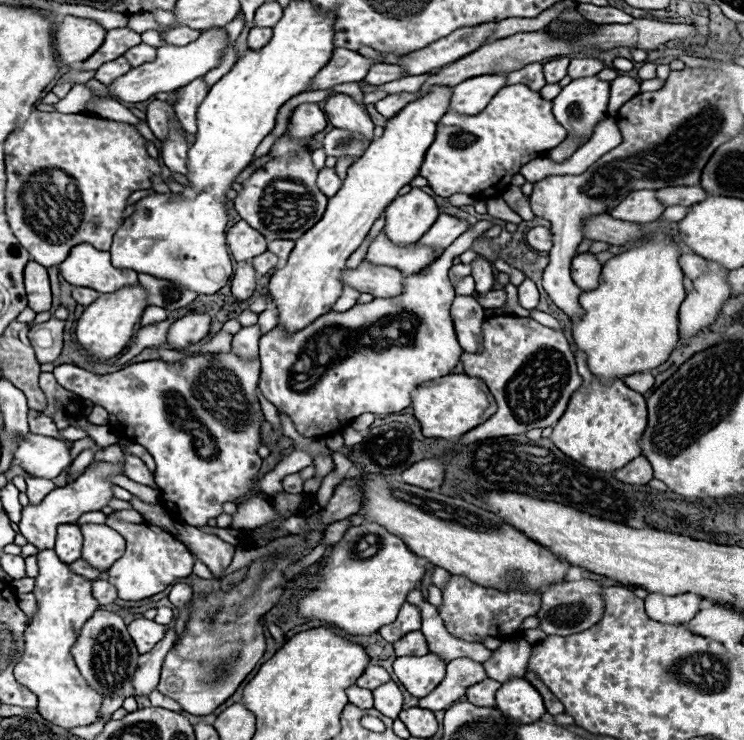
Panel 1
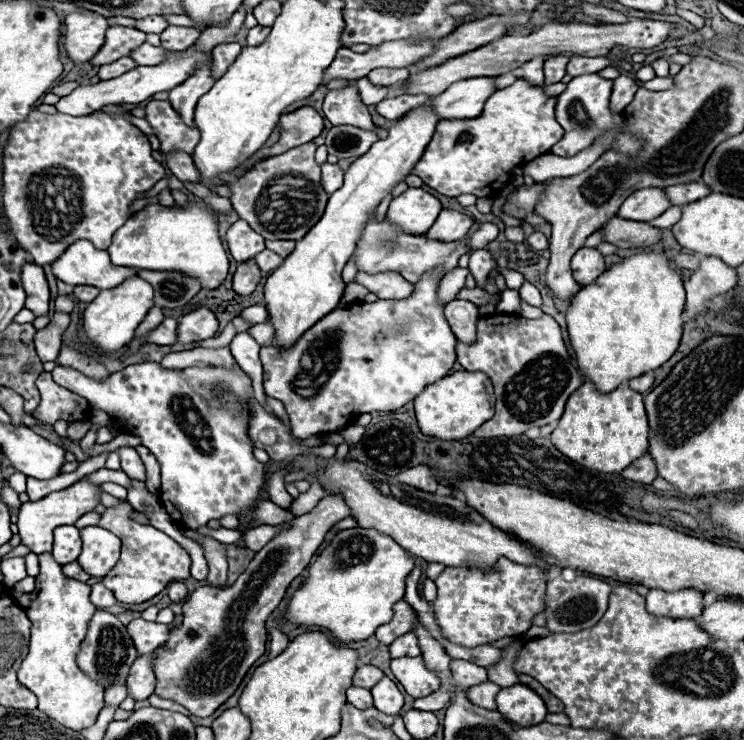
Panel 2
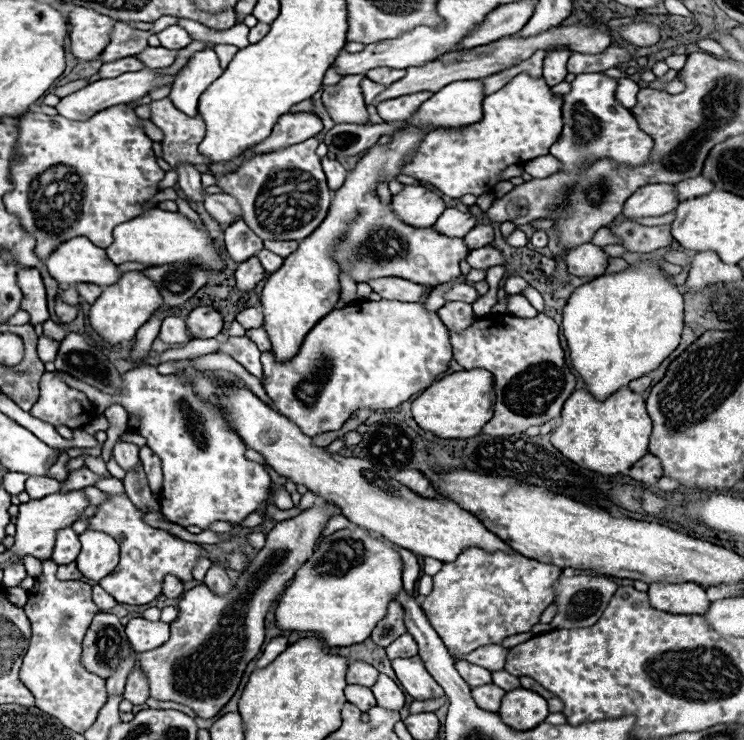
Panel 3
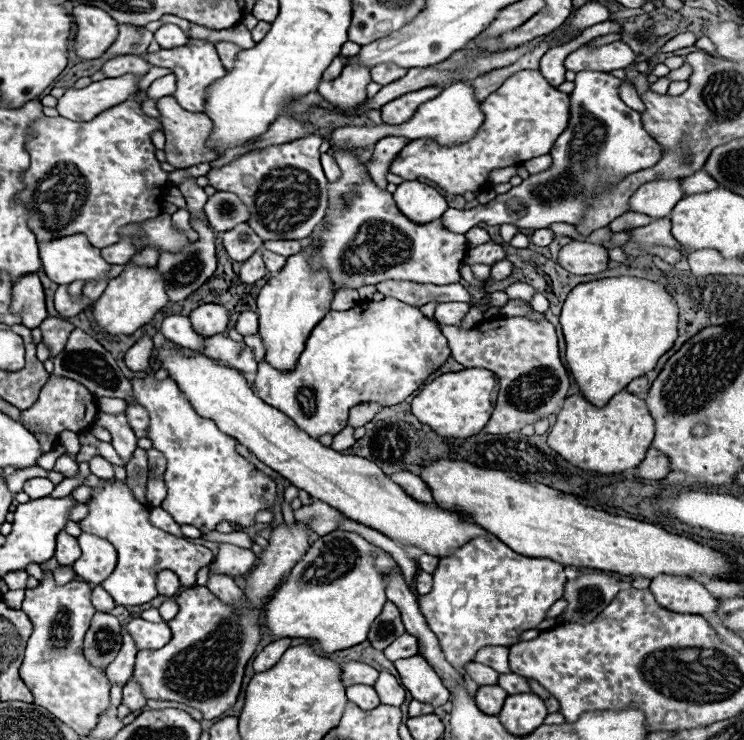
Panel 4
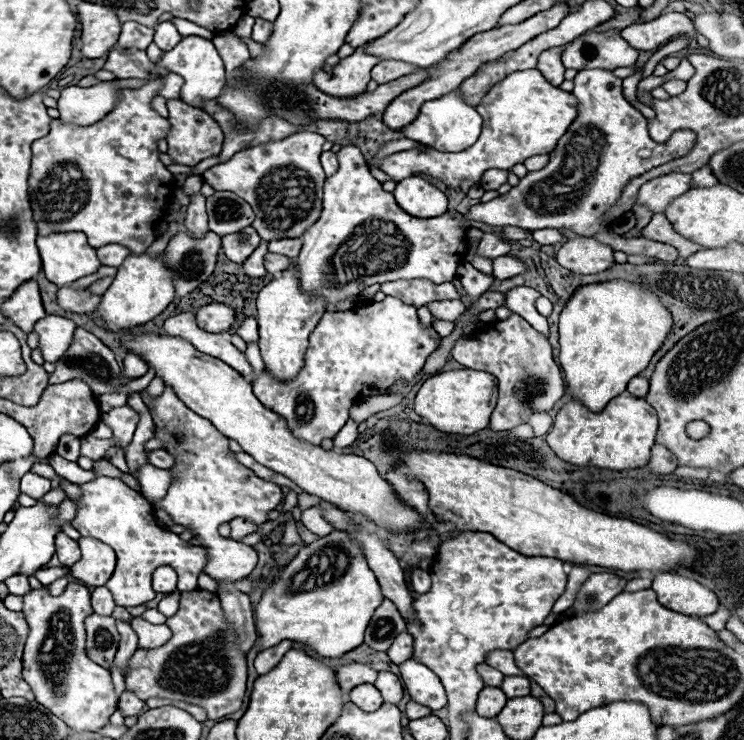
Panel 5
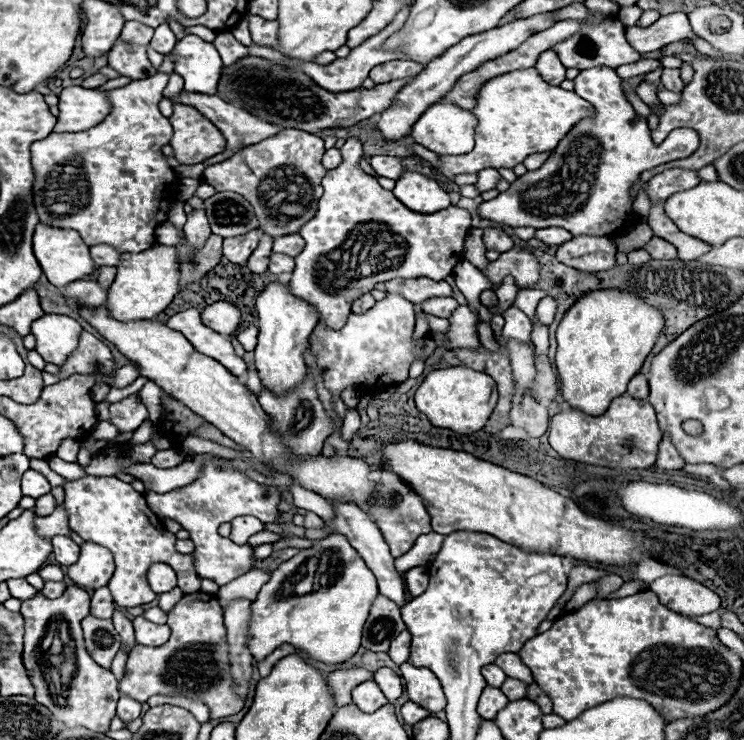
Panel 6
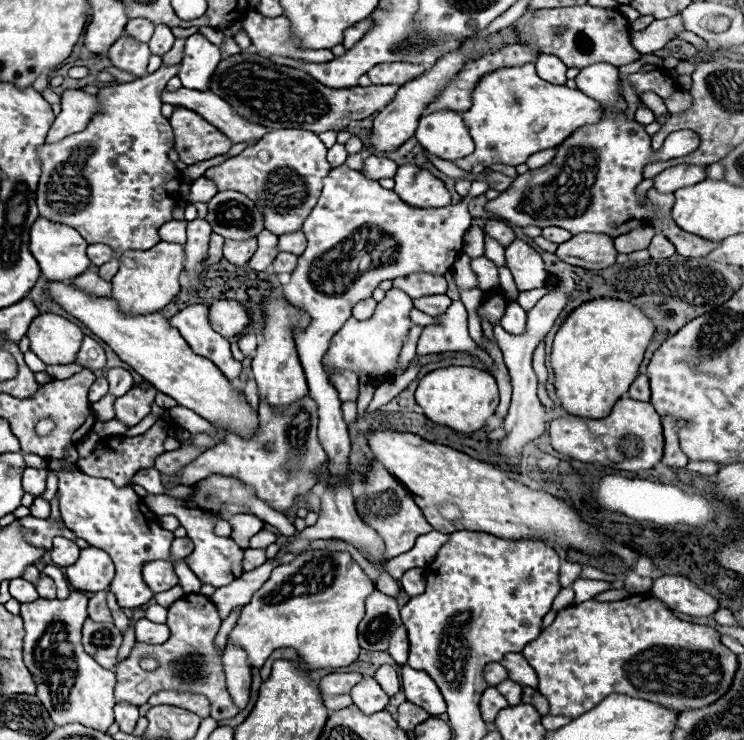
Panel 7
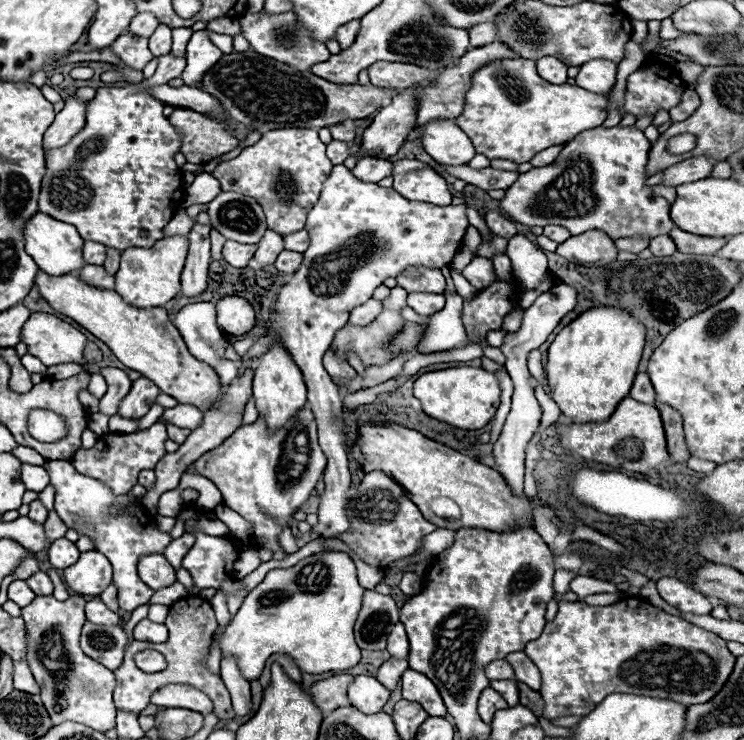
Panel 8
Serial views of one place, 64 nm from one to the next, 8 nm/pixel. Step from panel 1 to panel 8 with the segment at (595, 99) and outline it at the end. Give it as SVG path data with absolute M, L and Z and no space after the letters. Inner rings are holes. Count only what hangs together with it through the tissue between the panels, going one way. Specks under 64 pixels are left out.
M596 58L580 66L576 84L596 94L608 94L616 84L616 72L618 72L616 62L606 60L606 58ZM634 126L628 128L592 128L582 134L578 134L574 140L564 144L564 150L558 154L558 158L544 166L544 168L532 168L526 174L520 174L518 180L506 190L506 196L500 200L500 210L510 216L514 222L520 222L524 226L548 226L558 224L566 226L574 236L588 232L588 230L602 230L610 238L646 238L652 240L660 234L668 234L674 228L674 222L670 220L670 202L652 194L650 186L646 186L646 164L648 164L648 152L650 142L646 140L642 130L636 130ZM682 134L682 136L676 136L670 140L670 152L674 152L674 154L688 152L688 150L692 150L692 146L696 146L696 140L690 134Z

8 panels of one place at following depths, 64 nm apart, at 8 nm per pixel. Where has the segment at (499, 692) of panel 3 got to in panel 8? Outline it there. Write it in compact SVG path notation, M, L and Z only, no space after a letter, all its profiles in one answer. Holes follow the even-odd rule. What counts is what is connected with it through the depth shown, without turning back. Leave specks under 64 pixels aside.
M486 688L486 690L480 694L478 714L480 714L480 718L482 718L486 724L492 722L496 710L504 710L504 708L508 708L508 704L506 704L506 700L504 700L496 690Z

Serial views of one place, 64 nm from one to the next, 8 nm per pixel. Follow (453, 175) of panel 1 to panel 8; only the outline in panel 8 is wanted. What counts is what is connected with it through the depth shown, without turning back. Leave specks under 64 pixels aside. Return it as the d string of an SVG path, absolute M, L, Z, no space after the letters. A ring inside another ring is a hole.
M502 58L492 60L474 72L472 88L466 94L464 110L456 118L456 123L472 140L476 153L488 156L490 160L506 158L522 164L530 162L538 152L546 150L548 146L566 144L568 140L576 138L576 134L600 126L608 118L608 108L610 94L594 94L572 84L550 84L538 76L536 62L524 58ZM362 158L358 164L352 168L352 174L360 178L362 182L380 182L382 178L390 176L392 172L392 162L388 160L378 160L378 158Z

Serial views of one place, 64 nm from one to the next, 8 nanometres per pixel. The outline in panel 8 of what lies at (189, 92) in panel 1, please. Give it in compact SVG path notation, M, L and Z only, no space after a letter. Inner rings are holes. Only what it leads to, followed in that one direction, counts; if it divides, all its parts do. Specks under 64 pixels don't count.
M198 30L192 34L188 42L188 54L186 54L186 68L182 72L182 80L186 86L198 86L200 78L206 70L210 70L222 56L222 50L212 44L206 30Z

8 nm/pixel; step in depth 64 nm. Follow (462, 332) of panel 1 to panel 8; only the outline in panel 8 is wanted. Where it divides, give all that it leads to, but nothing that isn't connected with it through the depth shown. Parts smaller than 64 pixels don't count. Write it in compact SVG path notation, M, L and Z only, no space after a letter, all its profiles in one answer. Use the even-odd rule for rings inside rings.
M410 292L408 306L414 308L422 316L432 316L444 308L444 294L428 294L428 292Z

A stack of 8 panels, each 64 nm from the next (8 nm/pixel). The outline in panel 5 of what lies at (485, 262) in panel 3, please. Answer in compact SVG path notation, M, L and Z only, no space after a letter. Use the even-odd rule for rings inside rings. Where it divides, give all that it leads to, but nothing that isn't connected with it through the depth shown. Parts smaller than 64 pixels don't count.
M484 232L480 244L478 244L478 254L482 254L484 258L498 258L510 252L510 242L504 240L500 234L492 234L492 232Z

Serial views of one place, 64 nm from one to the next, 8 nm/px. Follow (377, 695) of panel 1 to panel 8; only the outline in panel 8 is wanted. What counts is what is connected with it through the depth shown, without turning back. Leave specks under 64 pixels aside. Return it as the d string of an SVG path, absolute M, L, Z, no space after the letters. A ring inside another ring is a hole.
M390 658L386 660L380 670L378 670L378 680L388 688L394 690L394 686L398 684L400 676L404 674L404 670L408 670L408 658Z

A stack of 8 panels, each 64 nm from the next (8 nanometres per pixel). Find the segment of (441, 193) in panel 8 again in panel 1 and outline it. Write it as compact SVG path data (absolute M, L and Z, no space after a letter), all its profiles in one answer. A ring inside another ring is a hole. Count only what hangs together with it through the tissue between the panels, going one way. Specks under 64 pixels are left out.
M412 188L404 196L396 196L386 206L386 236L396 244L418 242L420 236L436 222L438 206L432 196L420 188Z

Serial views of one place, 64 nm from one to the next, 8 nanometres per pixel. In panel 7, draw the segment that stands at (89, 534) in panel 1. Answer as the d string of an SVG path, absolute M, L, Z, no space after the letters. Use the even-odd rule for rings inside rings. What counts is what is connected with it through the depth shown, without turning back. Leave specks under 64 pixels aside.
M94 546L80 552L80 558L66 568L66 578L74 590L100 592L106 590L114 578L114 564Z

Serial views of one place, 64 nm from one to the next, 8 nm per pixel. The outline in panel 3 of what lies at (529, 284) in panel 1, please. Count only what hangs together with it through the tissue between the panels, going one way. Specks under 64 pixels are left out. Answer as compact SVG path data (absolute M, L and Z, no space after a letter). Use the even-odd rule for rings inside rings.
M532 286L524 292L524 296L530 300L530 304L538 310L538 312L544 312L544 298L542 298L542 294L538 292L538 290L534 290Z

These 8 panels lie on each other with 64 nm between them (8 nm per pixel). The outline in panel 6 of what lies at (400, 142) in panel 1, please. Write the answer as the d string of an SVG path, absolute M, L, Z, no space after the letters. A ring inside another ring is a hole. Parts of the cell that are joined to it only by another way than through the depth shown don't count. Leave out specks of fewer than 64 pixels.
M280 282L266 286L258 294L256 308L260 316L258 346L254 350L256 370L262 380L262 386L266 390L272 390L272 394L282 396L296 390L296 386L304 382L306 376L304 350L306 350L308 336L318 322L318 314L316 310L312 310L312 306L308 306L308 302L300 302L298 298L292 298L292 294L288 294L288 286Z

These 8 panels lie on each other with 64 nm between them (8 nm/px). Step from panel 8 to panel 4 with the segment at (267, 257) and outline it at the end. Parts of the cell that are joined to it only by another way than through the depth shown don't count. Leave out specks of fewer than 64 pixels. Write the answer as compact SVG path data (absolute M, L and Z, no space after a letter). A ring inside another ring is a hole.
M264 246L260 250L256 250L256 254L252 254L252 258L248 258L242 268L240 268L240 280L244 284L254 284L256 280L264 278L268 274L264 262L262 262L262 252L264 252Z

